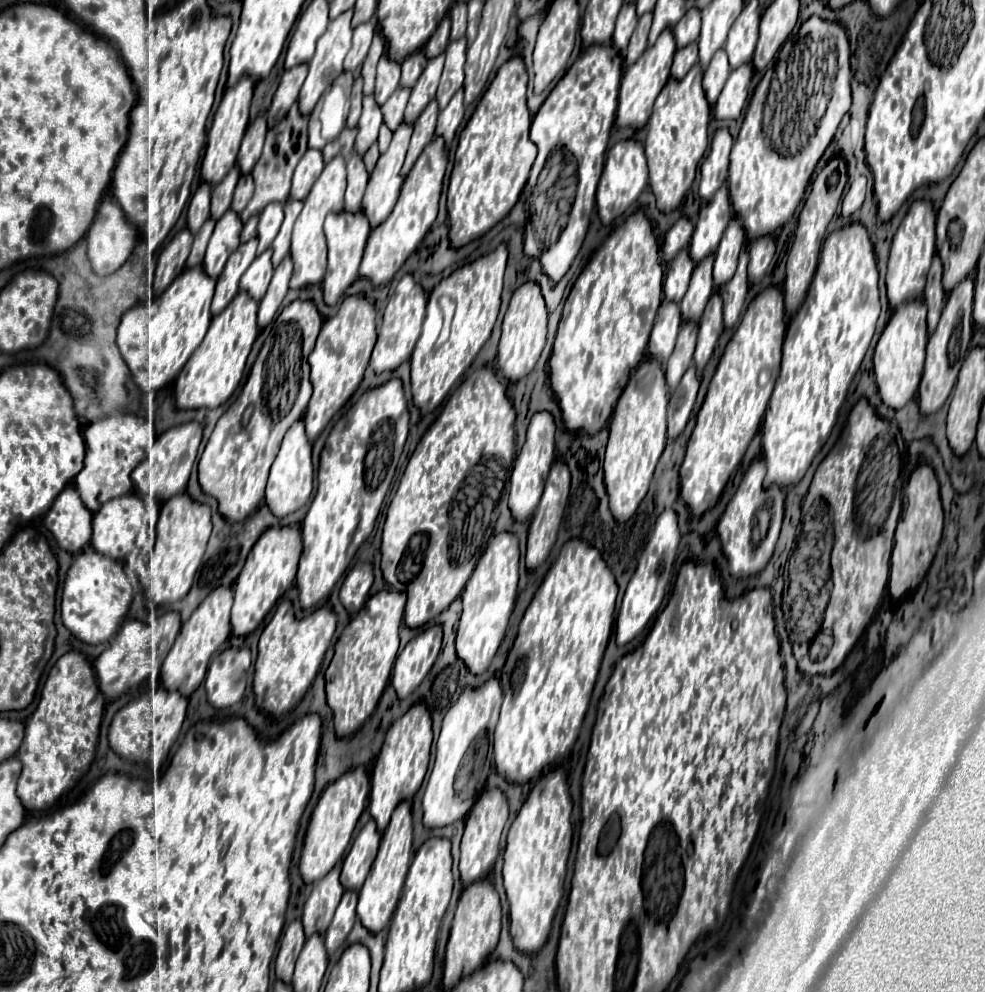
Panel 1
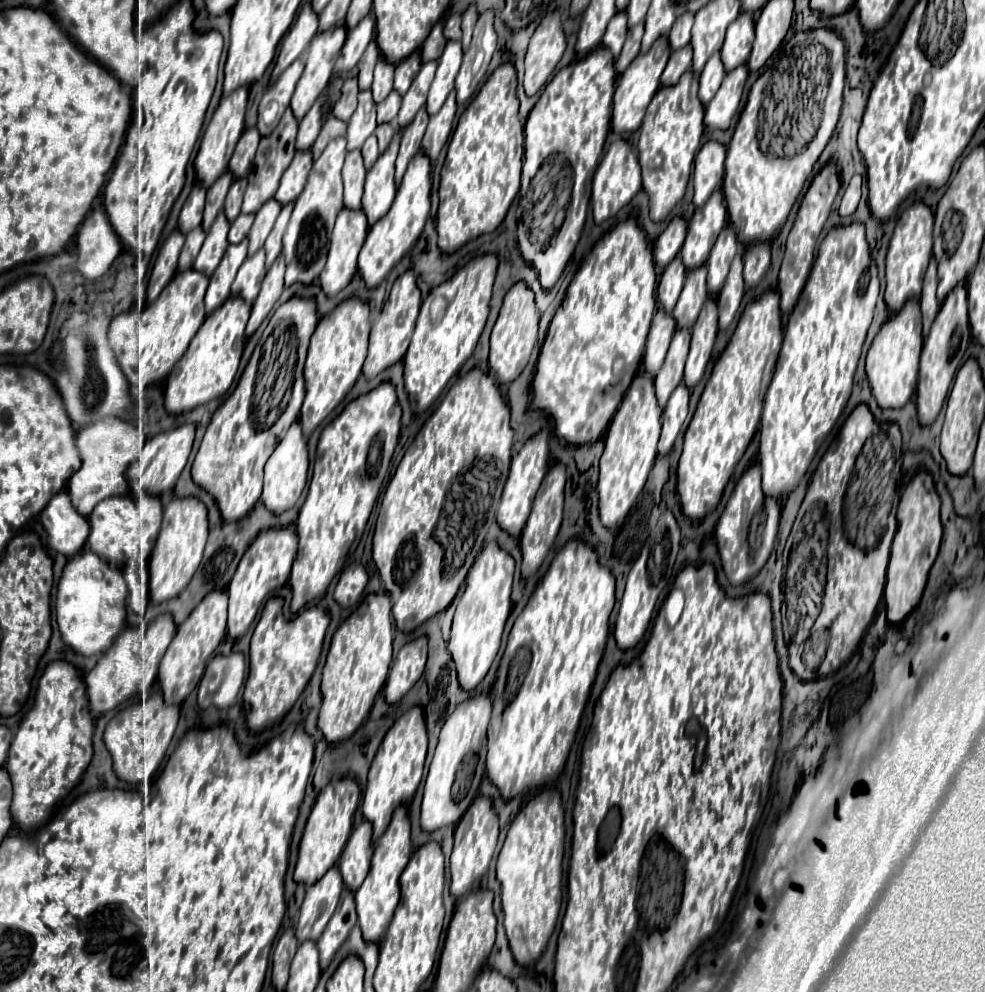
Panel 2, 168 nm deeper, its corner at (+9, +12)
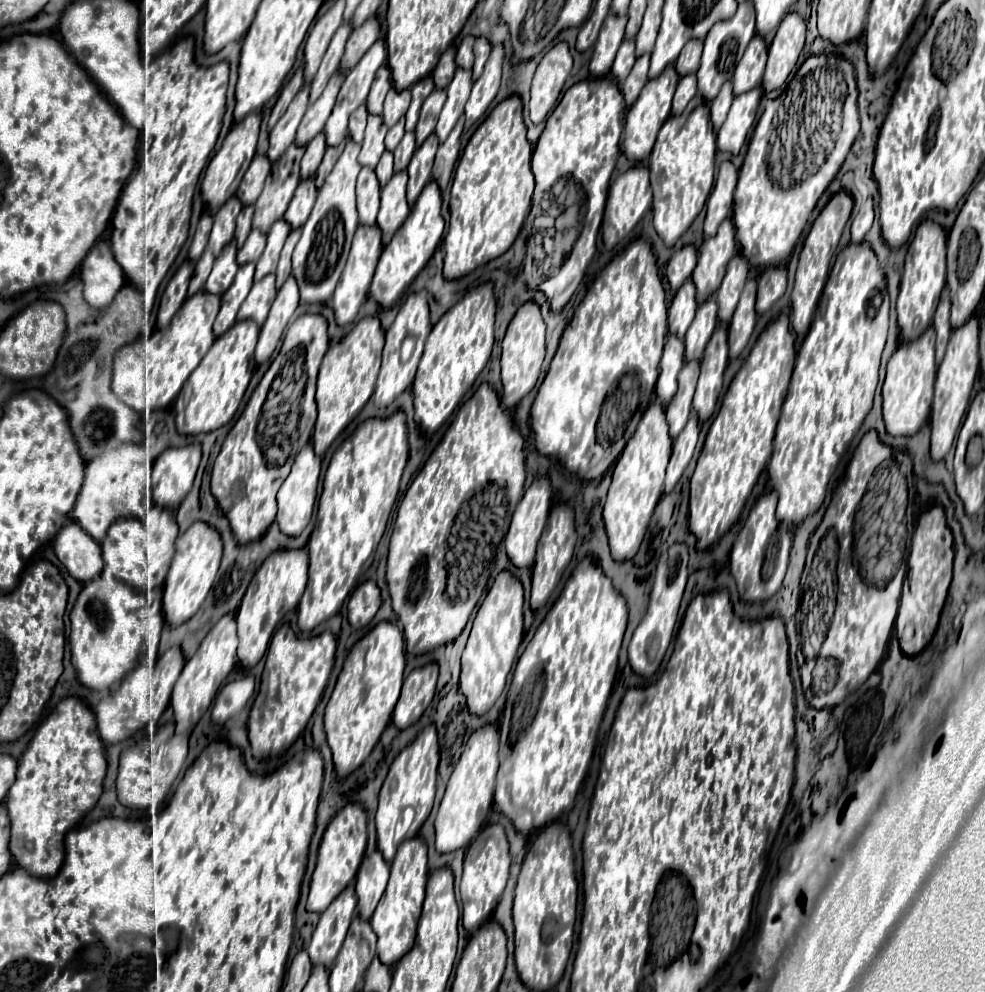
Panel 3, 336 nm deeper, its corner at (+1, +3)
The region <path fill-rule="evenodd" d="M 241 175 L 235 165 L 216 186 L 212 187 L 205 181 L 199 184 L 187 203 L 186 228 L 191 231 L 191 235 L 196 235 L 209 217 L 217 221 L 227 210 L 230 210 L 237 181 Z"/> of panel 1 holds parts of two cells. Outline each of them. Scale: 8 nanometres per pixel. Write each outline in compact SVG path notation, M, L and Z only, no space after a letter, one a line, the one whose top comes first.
M235 165L219 184L212 187L210 218L217 221L227 210L230 210L237 181L239 181L241 175L240 170L238 170L238 167Z
M202 181L197 190L188 201L186 228L191 231L191 235L196 235L201 226L210 217L210 201L212 186L208 182Z

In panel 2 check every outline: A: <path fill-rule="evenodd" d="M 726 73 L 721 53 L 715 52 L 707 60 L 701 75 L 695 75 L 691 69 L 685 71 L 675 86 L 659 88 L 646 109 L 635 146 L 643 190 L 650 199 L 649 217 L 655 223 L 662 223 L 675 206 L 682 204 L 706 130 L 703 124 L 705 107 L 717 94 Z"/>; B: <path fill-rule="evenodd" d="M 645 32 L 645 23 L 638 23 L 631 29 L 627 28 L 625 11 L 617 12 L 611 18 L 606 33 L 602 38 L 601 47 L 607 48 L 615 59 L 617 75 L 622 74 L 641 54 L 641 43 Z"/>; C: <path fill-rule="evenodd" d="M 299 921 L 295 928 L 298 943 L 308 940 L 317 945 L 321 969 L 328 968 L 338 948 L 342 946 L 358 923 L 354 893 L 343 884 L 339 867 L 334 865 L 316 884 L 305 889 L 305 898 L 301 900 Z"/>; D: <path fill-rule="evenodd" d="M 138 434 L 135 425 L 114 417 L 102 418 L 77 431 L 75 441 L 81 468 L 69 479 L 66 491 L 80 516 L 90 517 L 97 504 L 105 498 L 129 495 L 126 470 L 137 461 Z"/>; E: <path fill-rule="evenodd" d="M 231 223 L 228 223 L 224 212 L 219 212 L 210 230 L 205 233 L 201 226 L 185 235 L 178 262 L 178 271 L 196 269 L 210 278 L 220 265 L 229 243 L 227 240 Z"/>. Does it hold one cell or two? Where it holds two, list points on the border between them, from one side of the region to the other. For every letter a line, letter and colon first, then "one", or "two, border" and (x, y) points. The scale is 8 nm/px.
A: two, border (698, 76), (697, 96), (704, 107)
B: two, border (629, 29), (623, 44), (617, 59)
C: two, border (344, 886), (340, 892), (337, 906), (315, 943)
D: one
E: two, border (206, 233), (193, 261), (193, 268)

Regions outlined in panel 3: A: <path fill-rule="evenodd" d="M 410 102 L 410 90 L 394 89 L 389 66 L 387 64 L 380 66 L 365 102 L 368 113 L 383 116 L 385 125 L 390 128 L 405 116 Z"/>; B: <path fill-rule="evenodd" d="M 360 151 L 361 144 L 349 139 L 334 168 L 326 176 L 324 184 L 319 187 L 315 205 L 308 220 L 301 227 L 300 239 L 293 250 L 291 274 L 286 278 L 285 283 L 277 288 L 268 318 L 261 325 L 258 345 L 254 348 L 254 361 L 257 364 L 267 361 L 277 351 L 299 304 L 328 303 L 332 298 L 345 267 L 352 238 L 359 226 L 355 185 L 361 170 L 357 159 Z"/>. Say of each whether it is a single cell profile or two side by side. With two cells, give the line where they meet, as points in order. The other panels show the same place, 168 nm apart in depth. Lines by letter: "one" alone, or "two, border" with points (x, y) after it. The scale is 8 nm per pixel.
A: two, border (392, 85), (385, 94), (382, 103), (383, 115)
B: two, border (290, 274), (294, 277), (297, 284), (299, 303)

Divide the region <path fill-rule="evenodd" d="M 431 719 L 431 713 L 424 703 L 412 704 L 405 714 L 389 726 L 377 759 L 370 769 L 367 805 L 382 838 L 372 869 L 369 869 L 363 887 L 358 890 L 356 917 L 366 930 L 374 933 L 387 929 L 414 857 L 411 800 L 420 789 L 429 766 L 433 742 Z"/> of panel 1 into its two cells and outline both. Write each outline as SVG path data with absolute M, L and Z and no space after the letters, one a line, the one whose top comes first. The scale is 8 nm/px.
M424 703L412 704L405 714L391 723L386 732L377 759L370 769L370 794L367 803L378 832L383 833L395 807L401 801L411 801L425 779L433 742L431 719L431 713Z
M405 800L399 802L391 815L390 822L382 833L379 849L372 869L369 869L368 877L365 878L363 887L358 890L358 903L356 907L356 917L361 921L361 925L371 932L379 932L387 929L393 912L395 912L400 894L404 886L408 870L411 865L414 851L413 823L412 823L412 802Z

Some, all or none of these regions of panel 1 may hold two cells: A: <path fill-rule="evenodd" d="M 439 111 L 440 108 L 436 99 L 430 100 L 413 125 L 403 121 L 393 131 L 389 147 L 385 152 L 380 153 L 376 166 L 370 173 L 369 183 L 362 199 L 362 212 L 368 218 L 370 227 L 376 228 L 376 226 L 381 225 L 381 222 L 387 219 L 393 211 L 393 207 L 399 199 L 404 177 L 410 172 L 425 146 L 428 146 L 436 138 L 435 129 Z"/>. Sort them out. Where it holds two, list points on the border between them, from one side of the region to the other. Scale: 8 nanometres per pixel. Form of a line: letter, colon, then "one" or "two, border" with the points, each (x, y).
A: two, border (413, 125), (400, 170), (404, 176)

